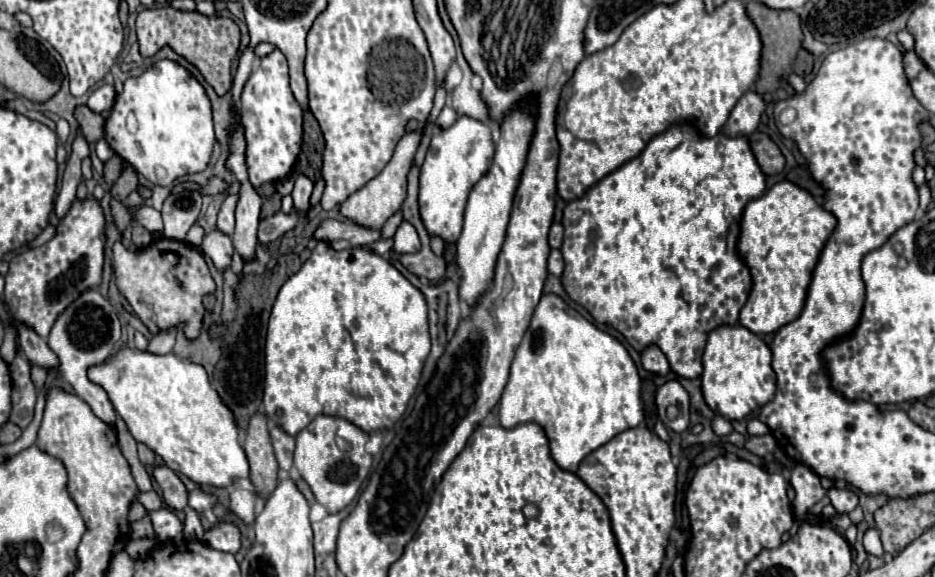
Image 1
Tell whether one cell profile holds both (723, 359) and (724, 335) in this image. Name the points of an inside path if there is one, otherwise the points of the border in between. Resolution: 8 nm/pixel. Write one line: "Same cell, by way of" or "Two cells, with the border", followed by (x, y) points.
Same cell, by way of (724, 348)

